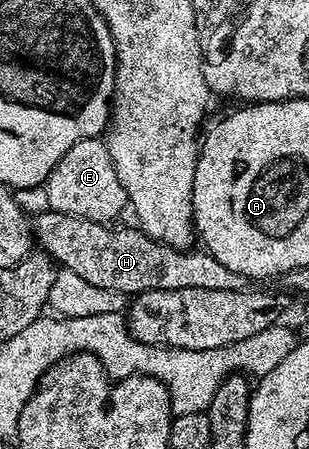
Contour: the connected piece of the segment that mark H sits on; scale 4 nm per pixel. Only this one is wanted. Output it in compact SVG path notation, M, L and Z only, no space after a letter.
M45 210L34 220L34 236L38 239L38 244L55 260L55 265L72 270L72 274L80 274L80 278L84 278L84 282L92 282L92 286L100 286L100 290L112 290L113 292L120 292L123 294L137 294L139 292L151 292L152 290L184 290L185 288L199 288L200 290L226 290L232 292L241 292L247 287L247 277L236 274L232 270L225 268L220 262L216 262L216 258L210 255L205 250L199 252L190 252L186 248L177 248L171 244L163 243L161 240L154 240L151 236L146 235L145 232L139 230L137 227L131 228L114 228L118 226L111 226L106 222L99 222L97 220L85 220L79 216L69 216L63 212L56 212L53 210Z

